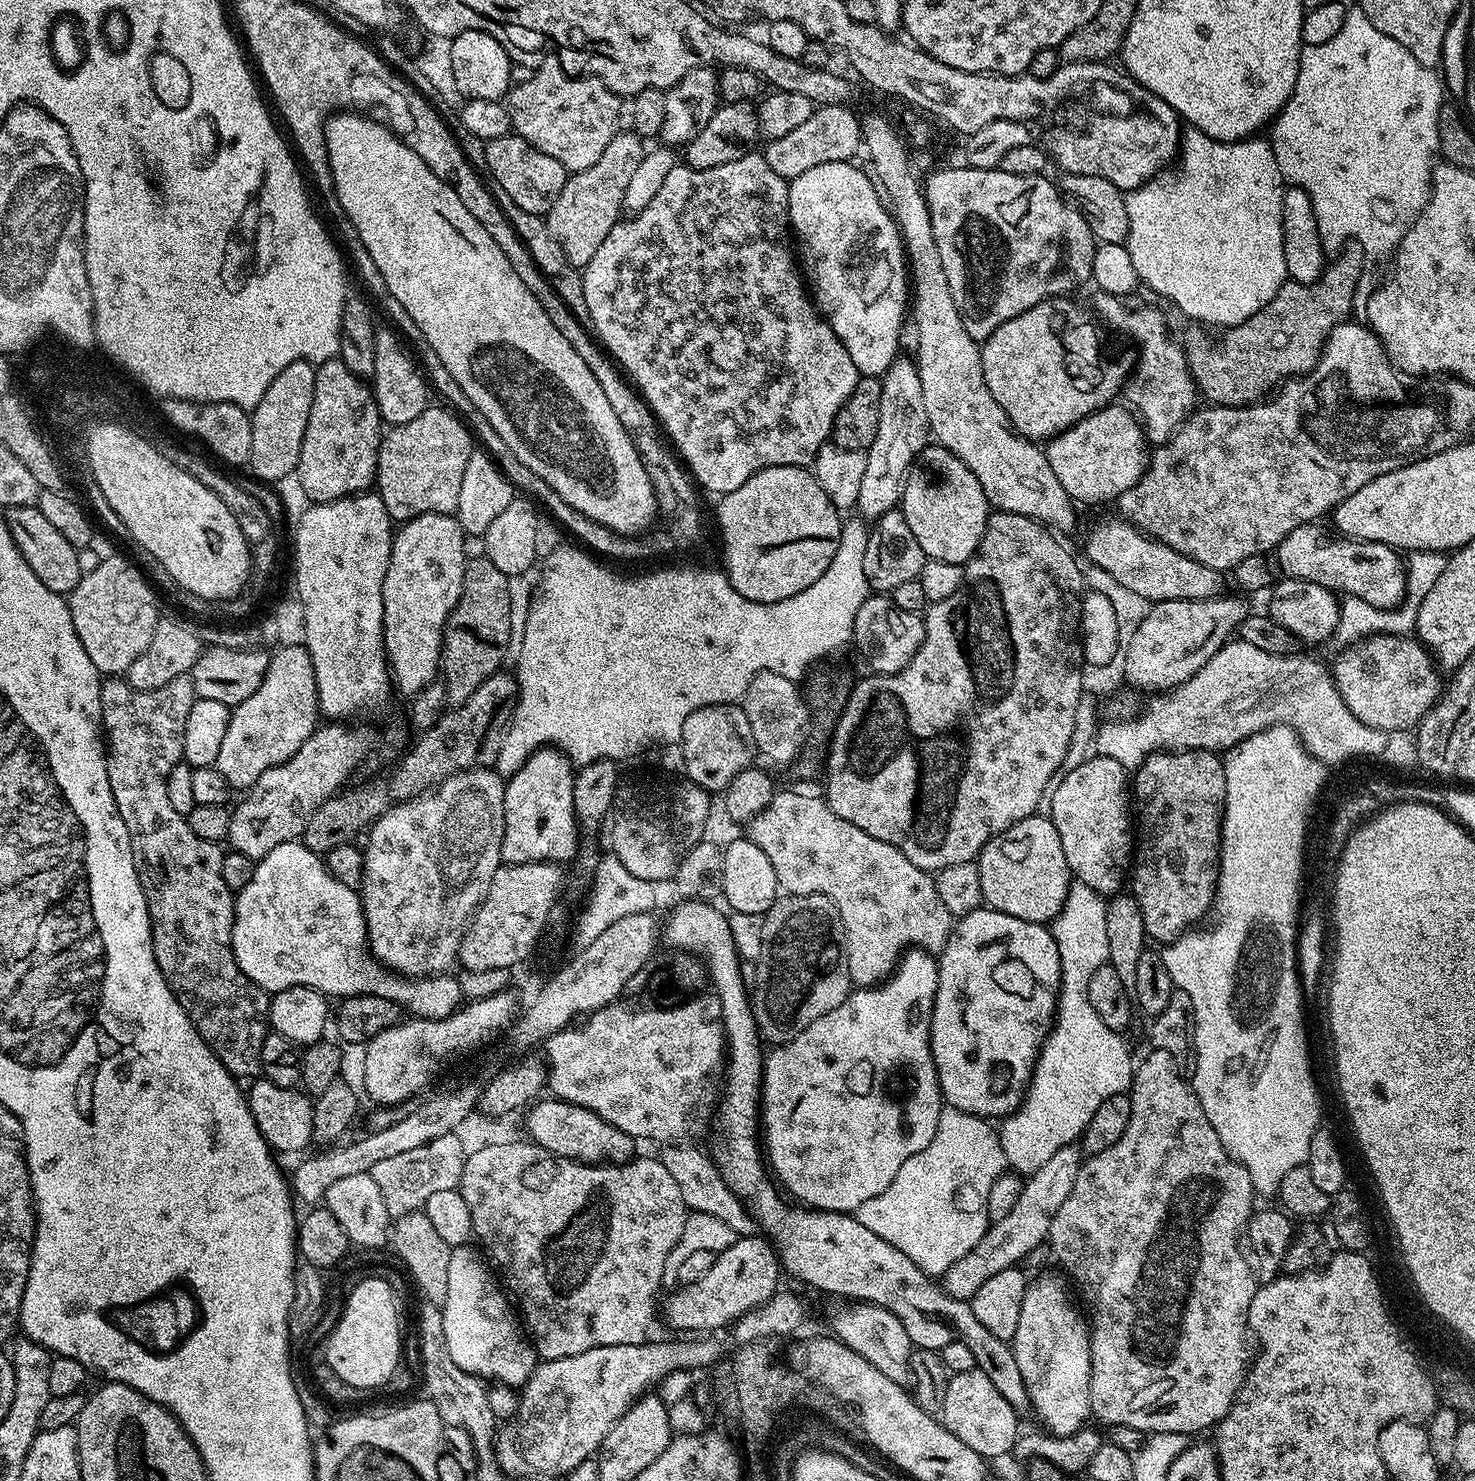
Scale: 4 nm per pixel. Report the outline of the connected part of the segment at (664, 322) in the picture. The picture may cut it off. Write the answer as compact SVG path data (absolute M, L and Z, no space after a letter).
M742 154L734 162L713 168L683 167L676 166L670 170L649 204L635 218L630 218L634 220L621 219L610 230L606 242L598 246L598 254L594 254L594 258L583 265L584 293L588 316L596 327L598 340L600 335L599 343L626 376L628 371L627 379L638 389L643 403L648 406L659 427L664 432L668 431L669 438L676 443L676 448L680 451L679 459L691 472L695 483L708 492L723 494L738 490L738 486L742 486L761 468L771 468L774 464L804 466L807 460L809 463L819 448L829 443L834 422L856 388L861 374L854 366L846 346L842 346L828 321L810 299L805 277L794 251L794 236L790 231L789 181L776 174L762 154Z

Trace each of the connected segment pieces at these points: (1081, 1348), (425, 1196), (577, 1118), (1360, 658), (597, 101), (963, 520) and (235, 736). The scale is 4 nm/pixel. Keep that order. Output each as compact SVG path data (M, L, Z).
M1040 1276L1029 1283L1022 1298L1022 1314L1018 1314L1018 1330L1010 1341L1010 1347L1016 1356L1021 1381L1028 1391L1028 1403L1031 1411L1045 1424L1053 1436L1073 1436L1085 1423L1084 1415L1089 1415L1088 1373L1092 1368L1092 1359L1088 1350L1089 1329L1085 1321L1076 1313L1064 1284L1056 1276Z
M456 1134L442 1136L419 1151L405 1152L374 1165L370 1174L378 1182L389 1209L419 1209L430 1198L430 1194L459 1185L460 1175L464 1169L466 1147L464 1148L458 1137Z
M540 1098L527 1109L531 1143L550 1150L555 1156L578 1160L581 1164L624 1162L633 1159L633 1137L615 1128L588 1108L559 1098Z
M1372 635L1349 643L1340 650L1340 657L1332 664L1332 680L1340 691L1338 699L1349 708L1351 714L1370 727L1388 733L1415 729L1425 714L1433 711L1442 695L1442 680L1440 684L1436 677L1433 657L1419 639L1405 638L1403 635Z
M559 63L542 64L533 71L530 82L522 82L511 89L512 132L530 142L530 146L542 150L542 154L558 158L558 162L562 162L562 166L567 168L569 173L575 174L594 166L603 157L612 139L618 135L616 123L620 120L622 100L599 76L567 76L559 68Z
M933 447L921 448L916 469L909 476L907 473L902 488L902 511L928 560L963 565L972 559L984 536L990 515L988 496L978 478L950 449Z
M303 643L277 647L271 653L262 686L258 686L246 702L231 709L214 767L226 778L229 789L247 790L266 774L266 770L298 754L302 742L316 731L319 716L314 662L307 648Z

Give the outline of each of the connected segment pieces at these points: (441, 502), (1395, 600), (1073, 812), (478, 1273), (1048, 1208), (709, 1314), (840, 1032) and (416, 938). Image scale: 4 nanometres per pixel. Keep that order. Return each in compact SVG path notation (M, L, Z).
M429 406L414 418L414 422L391 425L383 433L374 488L393 521L456 511L466 462L470 462L474 450L474 436L469 425L455 411L444 408Z
M1305 522L1297 526L1281 543L1274 555L1285 577L1293 580L1318 582L1324 588L1364 599L1376 608L1394 609L1406 592L1405 569L1397 549L1373 540L1350 540L1339 535L1327 536L1317 525Z
M1099 754L1090 756L1078 768L1065 773L1051 789L1048 801L1050 811L1049 819L1059 834L1059 842L1062 846L1063 856L1067 862L1069 871L1081 884L1102 896L1110 896L1117 893L1123 878L1126 878L1126 869L1130 862L1130 853L1133 851L1132 822L1128 820L1128 808L1130 812L1130 796L1126 794L1125 765L1117 762L1109 756Z
M472 1246L453 1247L447 1294L442 1301L448 1356L454 1358L464 1372L479 1376L485 1382L523 1386L538 1366L538 1353L514 1311L513 1301L497 1280Z
M1071 1142L1058 1148L1038 1170L1029 1173L1029 1176L1023 1181L1010 1210L1006 1215L991 1223L991 1226L1000 1232L1000 1238L1004 1238L1006 1244L1008 1244L1008 1240L1016 1240L1016 1244L1018 1244L1024 1257L1032 1252L1032 1248L1039 1243L1042 1244L1047 1237L1052 1215L1069 1196L1083 1161L1081 1149Z
M753 1234L750 1236L741 1236L737 1239L736 1244L731 1245L729 1248L721 1251L719 1255L717 1255L716 1261L714 1262L714 1266L710 1266L710 1270L705 1276L700 1277L699 1280L696 1281L695 1284L690 1284L684 1287L681 1287L679 1290L681 1292L676 1292L672 1296L672 1301L668 1304L668 1316L666 1312L666 1320L669 1325L672 1324L676 1328L724 1328L727 1329L729 1326L735 1325L736 1321L740 1319L740 1317L745 1316L748 1312L751 1312L760 1307L761 1304L764 1304L765 1301L769 1300L772 1295L777 1291L778 1285L776 1283L779 1282L780 1276L782 1277L782 1269L780 1266L780 1261L776 1255L775 1248L772 1247L771 1243L763 1235Z
M905 951L898 967L879 986L865 987L868 988L865 992L849 991L846 998L839 1001L834 1010L822 1014L822 1018L810 1022L810 1026L806 1026L797 1036L793 1036L786 1043L771 1049L771 1066L768 1074L771 1080L773 1078L778 1082L778 1086L770 1089L767 1087L762 1094L762 1140L766 1145L767 1155L768 1152L772 1155L771 1171L773 1173L780 1172L781 1181L779 1180L779 1183L785 1189L788 1187L797 1196L795 1199L801 1205L821 1212L855 1213L863 1204L870 1202L870 1198L882 1194L882 1190L886 1190L886 1186L890 1186L890 1182L902 1166L902 1162L906 1162L914 1154L918 1154L926 1146L930 1146L930 1138L933 1137L942 1111L942 1093L940 1081L936 1078L936 1063L932 1060L929 1020L932 1015L932 1003L936 1001L938 964L933 957L931 960L924 952L927 951Z
M477 766L469 768L467 772L455 772L448 776L435 789L434 794L417 796L406 804L397 804L384 816L381 816L372 825L368 836L368 848L363 849L364 855L364 877L362 881L362 903L364 905L364 916L368 926L368 946L371 955L381 965L389 964L397 968L397 973L407 974L412 978L431 978L437 974L447 973L452 967L457 967L460 954L460 943L464 933L468 931L470 921L475 917L476 910L484 900L484 895L490 890L490 882L494 874L500 869L502 863L502 842L506 830L506 814L504 813L504 785L499 772L488 766Z

